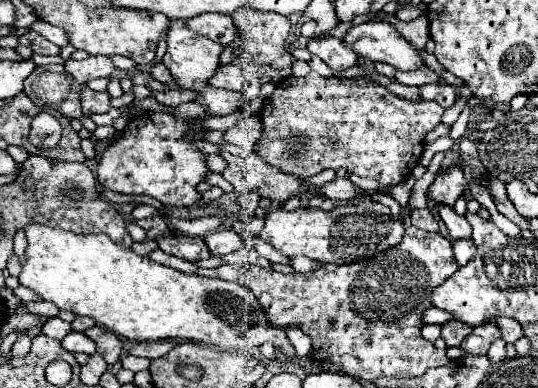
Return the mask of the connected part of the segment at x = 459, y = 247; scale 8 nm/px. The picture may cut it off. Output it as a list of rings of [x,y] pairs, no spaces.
[[[462,239],[462,241],[454,241],[454,259],[456,263],[462,267],[466,265],[476,253],[476,245],[470,239]]]

